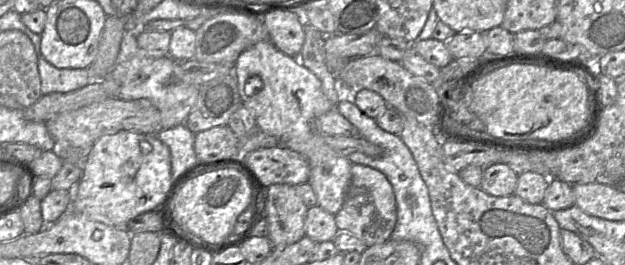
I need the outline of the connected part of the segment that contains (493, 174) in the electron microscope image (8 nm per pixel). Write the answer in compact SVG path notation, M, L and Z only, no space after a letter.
M491 164L484 168L480 188L493 196L514 194L519 174L507 164Z

